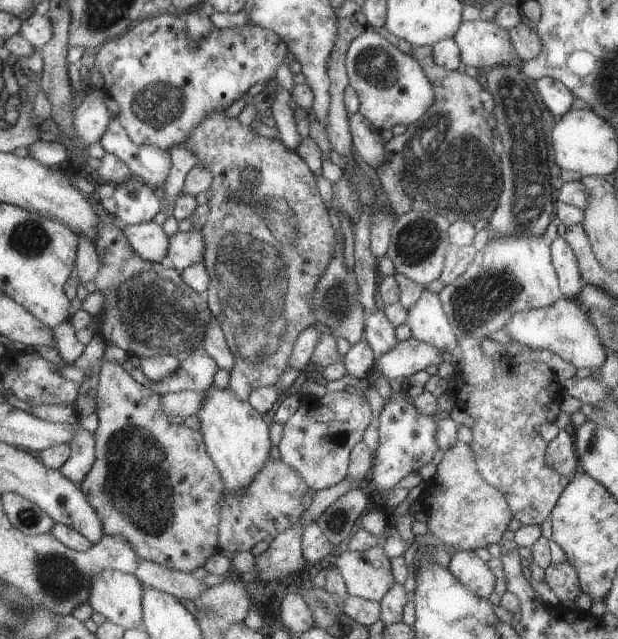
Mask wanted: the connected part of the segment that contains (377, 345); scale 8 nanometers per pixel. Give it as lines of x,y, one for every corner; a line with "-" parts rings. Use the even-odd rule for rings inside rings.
374,309
372,313
365,314
363,318
363,337
370,345
375,356
390,351
396,343
394,325
386,319
384,312

